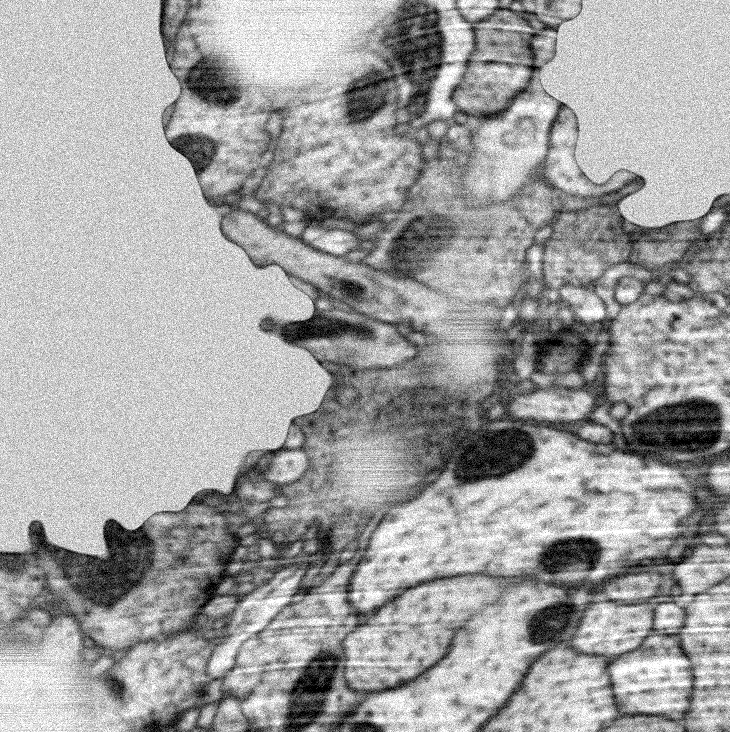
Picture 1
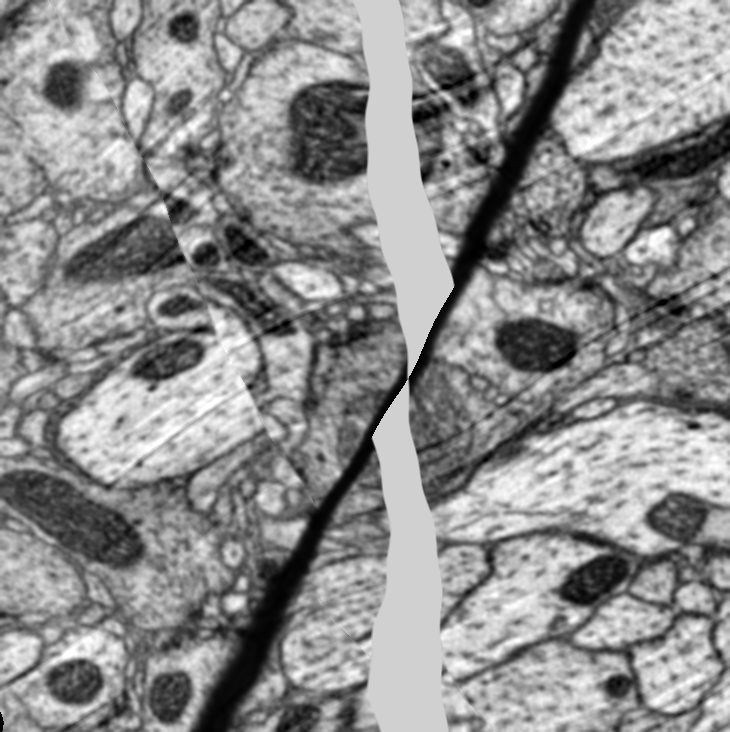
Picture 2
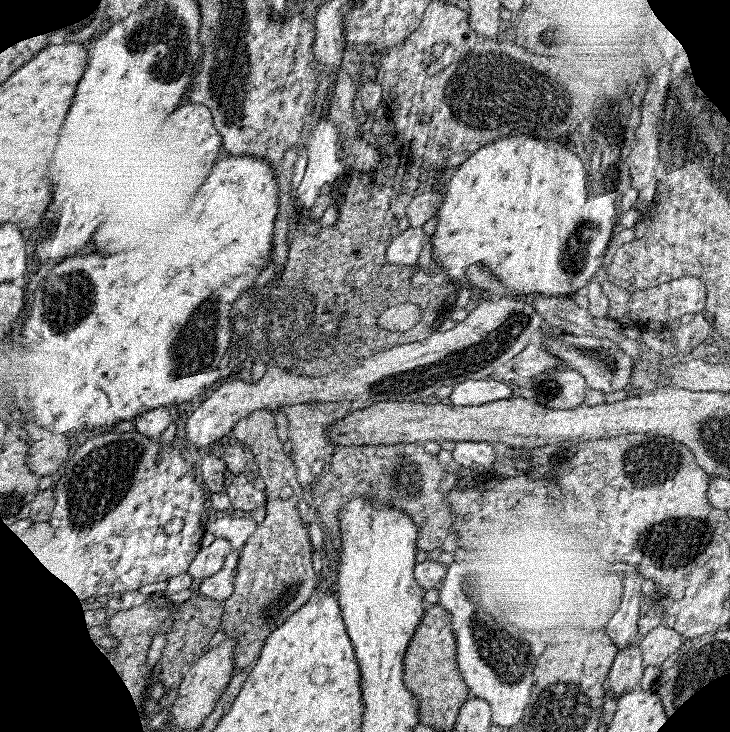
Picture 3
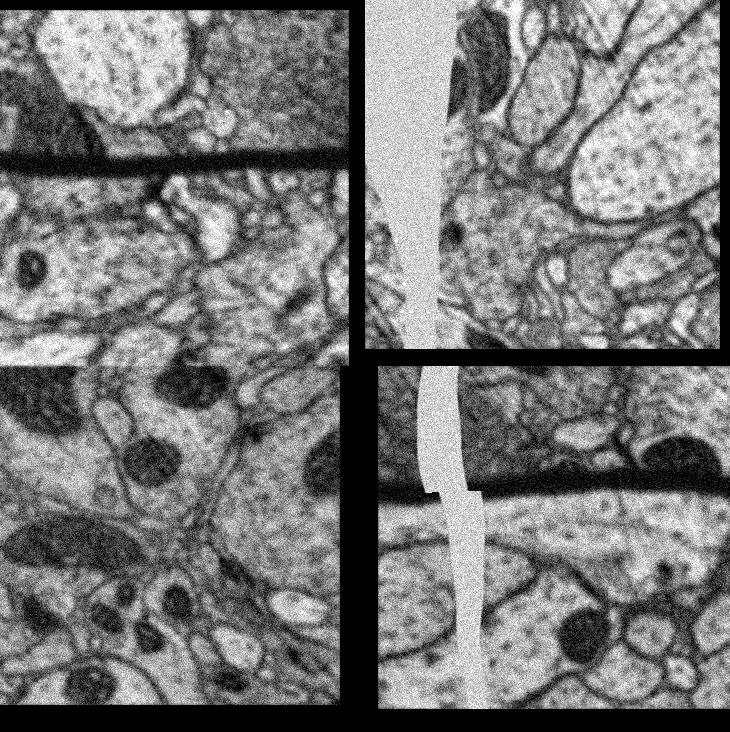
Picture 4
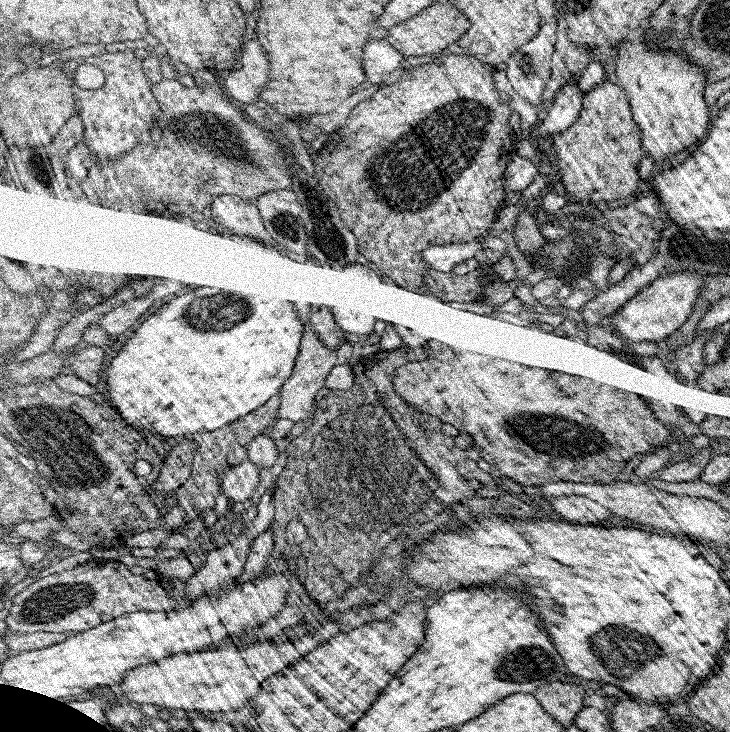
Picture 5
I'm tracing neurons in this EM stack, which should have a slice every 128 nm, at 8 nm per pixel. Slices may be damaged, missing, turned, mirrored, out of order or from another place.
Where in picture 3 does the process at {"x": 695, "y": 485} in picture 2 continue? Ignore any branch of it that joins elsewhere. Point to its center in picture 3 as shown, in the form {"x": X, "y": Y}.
{"x": 129, "y": 335}

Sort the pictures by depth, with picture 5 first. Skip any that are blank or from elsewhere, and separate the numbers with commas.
5, 2, 4, 1, 3

